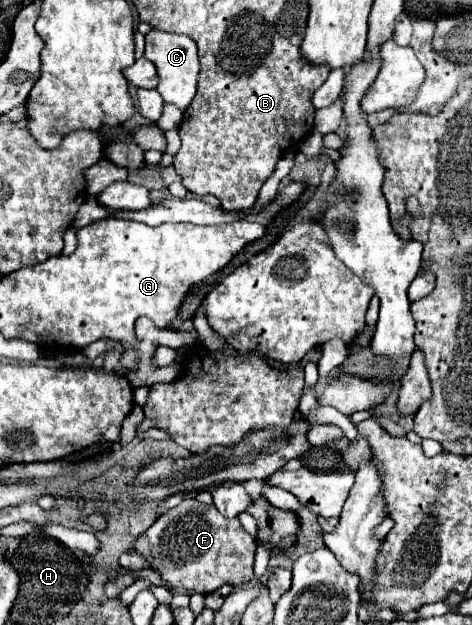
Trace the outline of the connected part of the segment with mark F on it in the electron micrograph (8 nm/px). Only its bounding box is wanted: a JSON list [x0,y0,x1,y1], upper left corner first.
[135,500,255,594]

